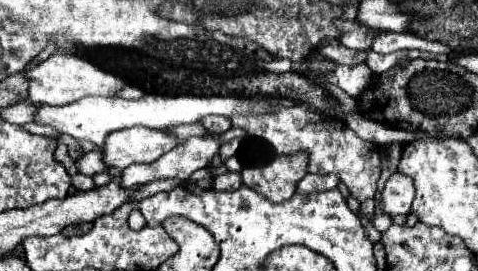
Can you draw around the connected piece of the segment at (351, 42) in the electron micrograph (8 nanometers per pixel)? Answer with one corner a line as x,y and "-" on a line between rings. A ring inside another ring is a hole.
336,21
336,25
342,29
342,35
340,35
340,43
348,49
368,49
372,45
372,39
374,39
374,33
372,29
366,29
366,25
358,25
358,27
352,27
350,21

